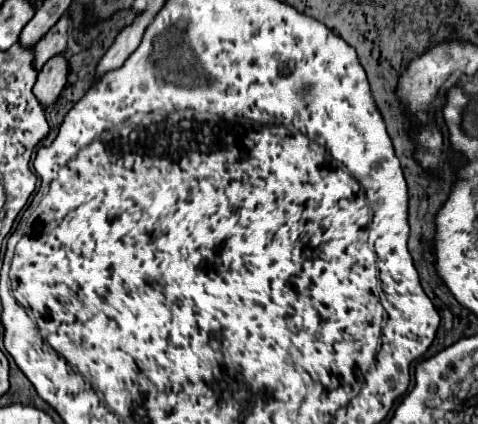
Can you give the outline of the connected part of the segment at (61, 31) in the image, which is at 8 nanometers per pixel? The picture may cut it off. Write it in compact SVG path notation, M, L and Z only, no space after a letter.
M62 17L38 43L36 43L36 69L40 71L44 63L66 49L68 39L68 19Z

